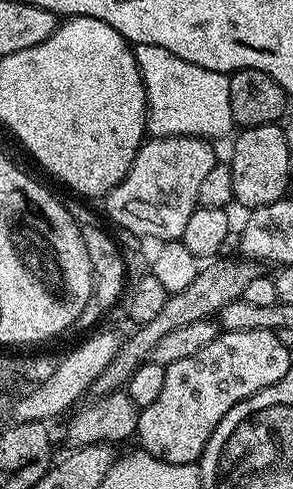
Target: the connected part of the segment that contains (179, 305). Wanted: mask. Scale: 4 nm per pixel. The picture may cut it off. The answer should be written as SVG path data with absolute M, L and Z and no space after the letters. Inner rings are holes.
M224 259L218 264L221 265L212 265L209 269L208 266L201 268L200 274L196 276L194 283L190 283L190 287L168 294L165 306L155 319L150 319L150 323L145 325L135 326L131 330L133 333L123 338L110 367L106 367L106 371L102 371L98 379L94 379L90 390L93 398L105 397L123 390L130 375L134 375L134 371L138 371L138 367L151 358L158 343L162 343L164 335L170 335L170 331L175 331L178 327L186 327L186 323L198 323L215 318L222 307L241 300L246 291L246 283L258 276L257 262L252 259Z

